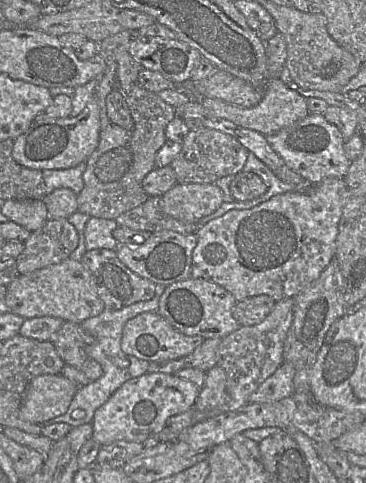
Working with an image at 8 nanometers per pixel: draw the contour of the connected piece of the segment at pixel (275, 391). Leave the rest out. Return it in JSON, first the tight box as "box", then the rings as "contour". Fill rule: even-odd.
{"box":[249,362,295,403],"contour":[[[283,362],[258,389],[250,395],[249,403],[271,403],[291,396],[294,391],[295,368]]]}

